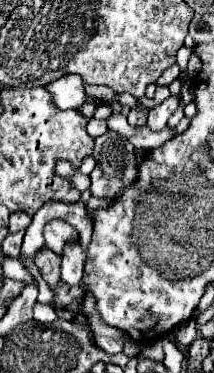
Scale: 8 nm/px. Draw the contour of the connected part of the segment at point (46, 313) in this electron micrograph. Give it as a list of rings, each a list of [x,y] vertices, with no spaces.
[[[37,303],[37,305],[35,305],[35,315],[33,315],[33,319],[35,319],[37,323],[51,323],[51,321],[57,319],[57,311],[55,311],[53,305]]]

